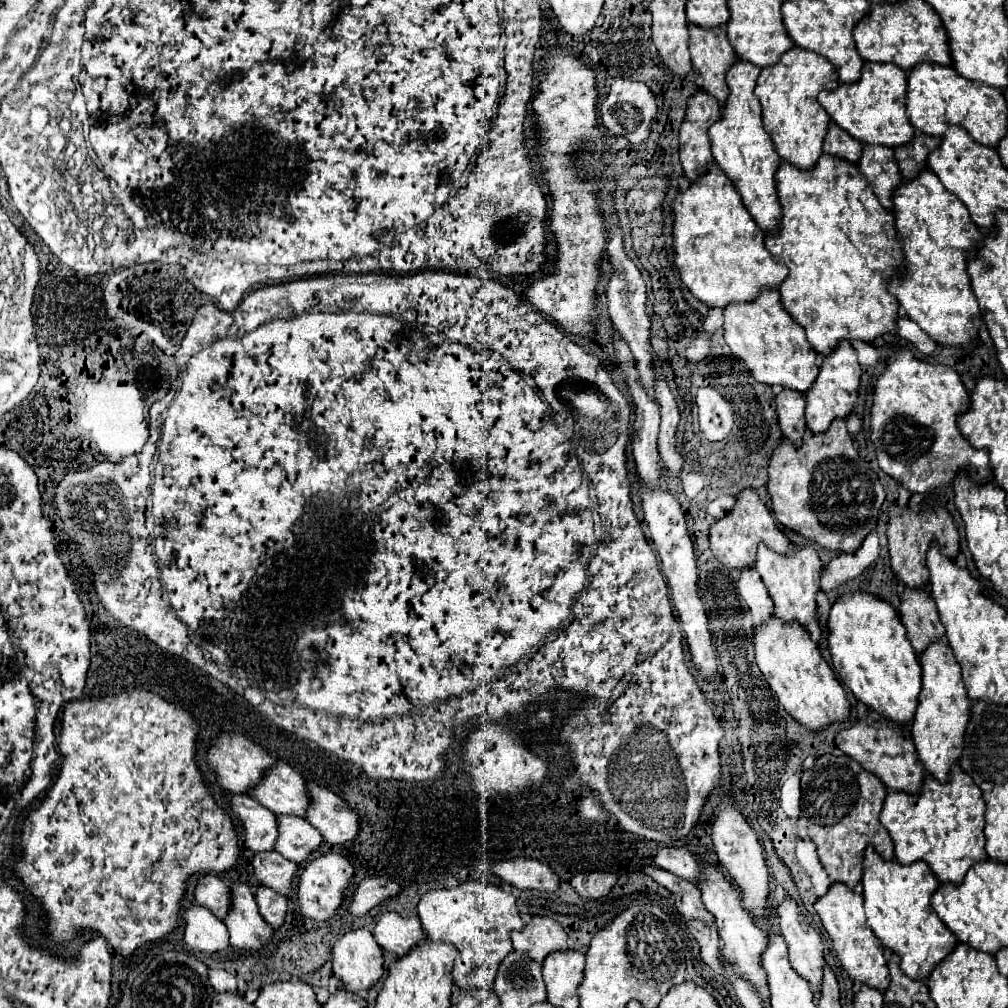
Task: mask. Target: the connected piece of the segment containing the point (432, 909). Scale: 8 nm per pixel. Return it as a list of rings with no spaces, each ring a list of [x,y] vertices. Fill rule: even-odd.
[[[464,882],[450,890],[430,890],[420,898],[418,916],[420,916],[422,930],[426,932],[428,940],[452,944],[460,952],[460,958],[454,964],[454,984],[462,990],[474,990],[474,988],[492,990],[498,966],[506,958],[506,954],[512,950],[510,932],[522,930],[522,926],[524,926],[522,918],[518,916],[516,898],[512,894],[502,892],[502,888],[498,888],[490,882]]]

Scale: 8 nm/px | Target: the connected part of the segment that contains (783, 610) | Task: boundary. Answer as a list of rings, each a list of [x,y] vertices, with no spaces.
[[[762,544],[762,548],[758,548],[756,570],[760,572],[762,582],[766,584],[768,592],[770,592],[770,598],[774,600],[774,606],[776,606],[774,614],[776,614],[782,622],[786,622],[786,624],[790,624],[790,622],[798,622],[800,626],[804,626],[804,628],[806,628],[806,626],[808,626],[808,622],[810,622],[812,618],[816,618],[816,594],[818,594],[818,590],[820,590],[822,562],[820,562],[820,558],[818,558],[816,550],[814,550],[812,546],[798,548],[796,552],[790,552],[790,556],[778,556],[774,550],[770,550],[770,548],[766,548],[766,546]]]

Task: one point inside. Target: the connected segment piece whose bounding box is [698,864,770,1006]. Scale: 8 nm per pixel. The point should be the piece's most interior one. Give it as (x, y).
(743, 942)

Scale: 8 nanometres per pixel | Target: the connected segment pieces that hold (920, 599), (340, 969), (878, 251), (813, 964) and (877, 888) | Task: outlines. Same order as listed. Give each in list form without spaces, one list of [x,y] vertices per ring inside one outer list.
[[[904,588],[900,618],[908,630],[908,640],[914,652],[920,656],[932,642],[946,640],[946,630],[940,622],[938,608],[926,588]]]
[[[352,930],[334,944],[332,966],[344,990],[370,990],[384,974],[384,952],[368,930]]]
[[[822,156],[822,160],[818,160],[818,168],[812,168],[810,172],[802,172],[802,170],[796,170],[792,164],[786,164],[782,162],[778,172],[776,172],[776,182],[778,182],[778,198],[780,198],[780,204],[782,204],[782,230],[774,236],[768,236],[766,238],[766,248],[768,252],[782,264],[788,266],[790,274],[788,278],[782,282],[780,286],[780,296],[782,296],[782,304],[784,308],[794,316],[794,320],[798,320],[798,324],[802,324],[806,328],[806,336],[808,336],[808,342],[812,344],[812,348],[818,352],[818,354],[830,354],[842,340],[848,340],[848,342],[854,342],[854,340],[860,340],[860,342],[874,342],[876,338],[884,336],[884,334],[892,334],[896,332],[896,320],[898,320],[898,300],[894,298],[894,294],[888,292],[888,280],[902,270],[902,262],[904,262],[904,254],[902,254],[902,246],[898,242],[898,236],[896,236],[896,226],[894,226],[894,216],[890,216],[890,212],[886,208],[882,208],[882,204],[878,202],[878,198],[874,196],[868,180],[860,174],[860,170],[854,166],[854,164],[842,164],[842,160],[834,160],[832,156]]]
[[[786,896],[784,902],[774,908],[774,912],[780,932],[788,944],[790,966],[812,986],[814,994],[820,994],[824,976],[820,936],[810,928],[806,916],[800,912],[798,904],[792,898]]]
[[[872,848],[866,850],[864,856],[864,908],[866,908],[866,920],[874,936],[882,942],[882,948],[892,950],[902,958],[902,970],[912,980],[928,980],[930,972],[940,964],[956,946],[956,936],[944,928],[942,920],[930,906],[930,896],[938,890],[940,882],[934,874],[930,874],[930,868],[926,862],[914,862],[910,866],[902,866],[898,862],[884,862]]]

